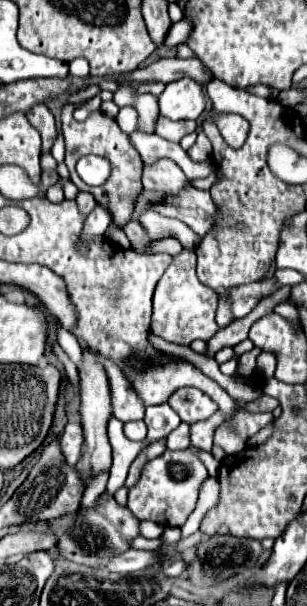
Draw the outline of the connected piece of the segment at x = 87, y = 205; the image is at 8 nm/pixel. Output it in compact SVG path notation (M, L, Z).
M79 191L75 200L76 203L78 203L78 207L80 207L81 213L84 215L89 215L96 205L96 201L92 194L84 191Z

